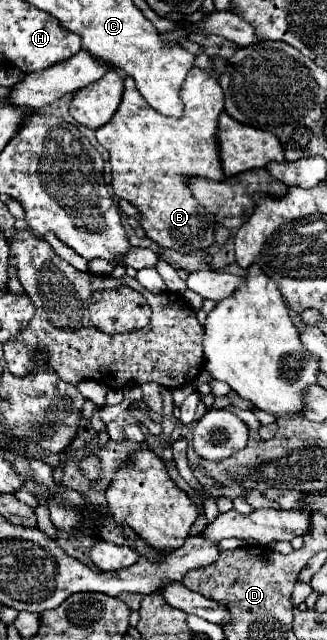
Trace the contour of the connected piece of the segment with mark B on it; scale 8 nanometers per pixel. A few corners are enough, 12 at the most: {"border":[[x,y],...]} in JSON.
{"border":[[187,72],[181,118],[125,76],[95,136],[147,238],[205,252],[215,218],[183,178],[225,178],[223,92]]}

